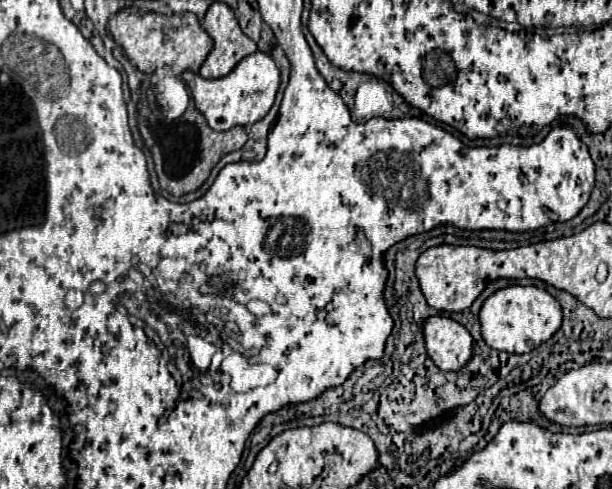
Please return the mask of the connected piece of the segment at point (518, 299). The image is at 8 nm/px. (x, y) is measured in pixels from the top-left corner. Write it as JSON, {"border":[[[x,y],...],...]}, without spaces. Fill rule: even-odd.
{"border":[[[506,286],[490,294],[478,314],[482,338],[494,350],[524,354],[546,342],[562,324],[560,304],[546,290],[536,286]]]}

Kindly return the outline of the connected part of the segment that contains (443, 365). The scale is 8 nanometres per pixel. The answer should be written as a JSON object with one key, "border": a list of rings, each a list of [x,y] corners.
{"border":[[[430,316],[422,324],[428,356],[444,372],[458,372],[472,358],[470,332],[448,316]]]}

